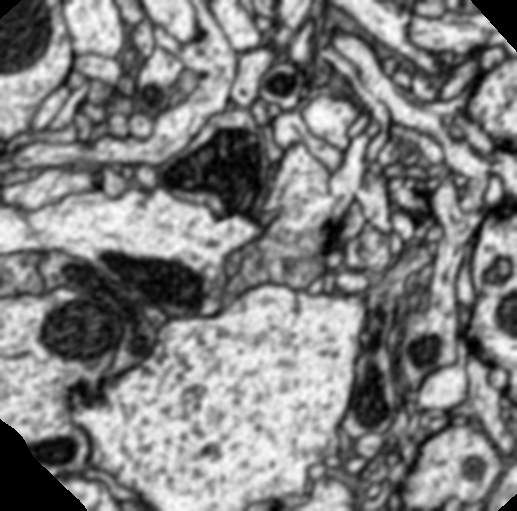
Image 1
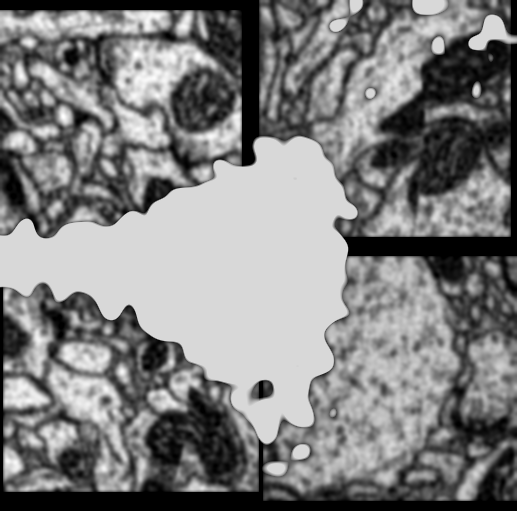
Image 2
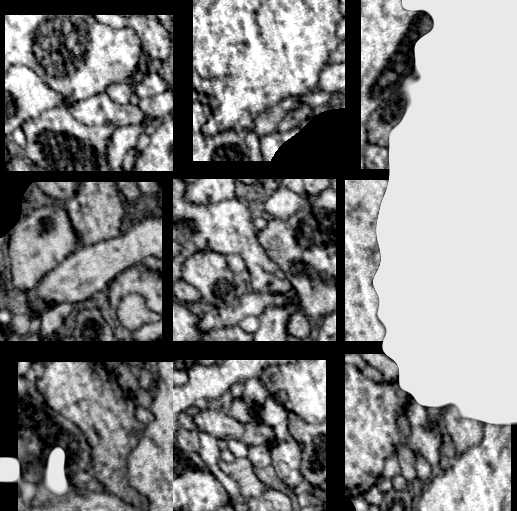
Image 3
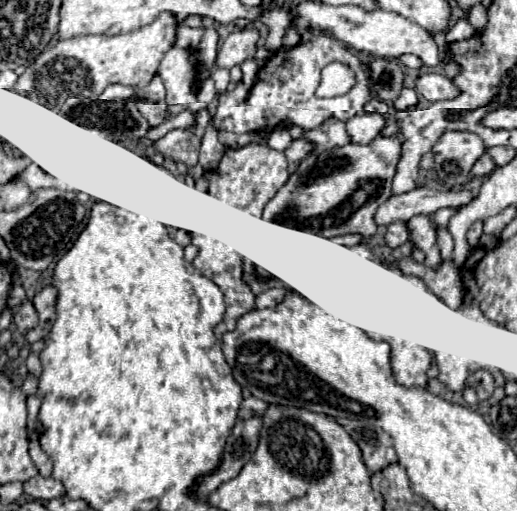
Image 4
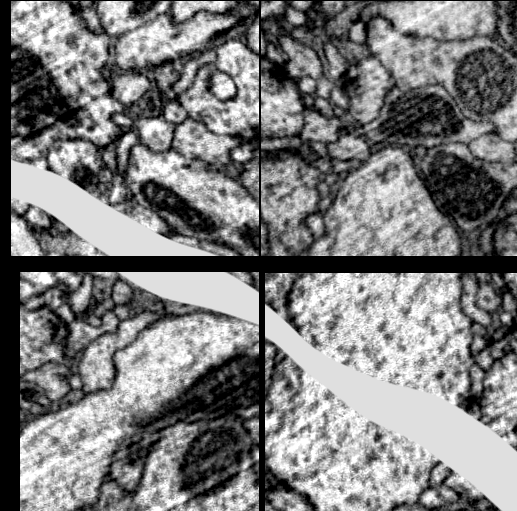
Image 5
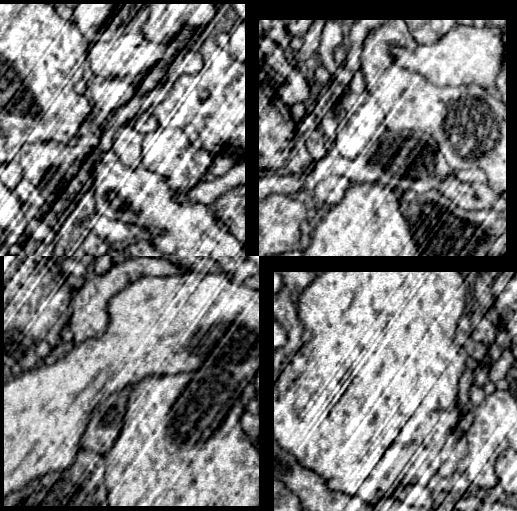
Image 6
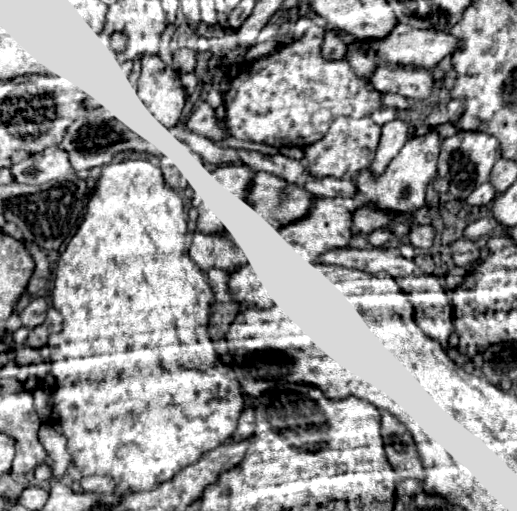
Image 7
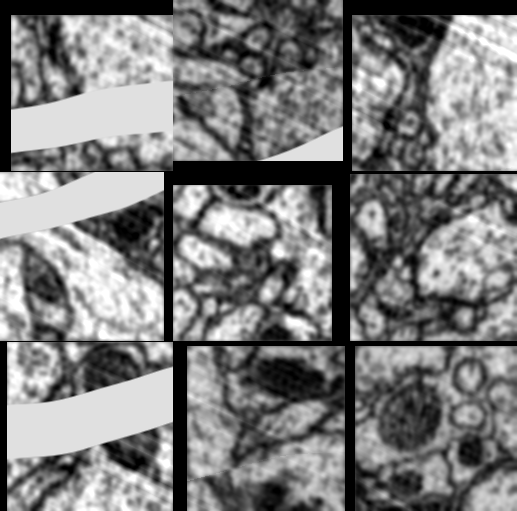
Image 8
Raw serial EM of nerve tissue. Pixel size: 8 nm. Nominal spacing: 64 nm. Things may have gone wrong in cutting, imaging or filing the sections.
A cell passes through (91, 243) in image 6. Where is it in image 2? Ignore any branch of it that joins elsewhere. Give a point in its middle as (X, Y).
(376, 11)

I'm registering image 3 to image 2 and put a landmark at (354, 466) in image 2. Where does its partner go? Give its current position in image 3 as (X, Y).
(279, 89)

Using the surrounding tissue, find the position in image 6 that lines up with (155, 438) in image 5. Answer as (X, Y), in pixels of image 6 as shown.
(138, 396)

